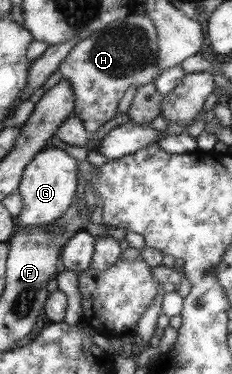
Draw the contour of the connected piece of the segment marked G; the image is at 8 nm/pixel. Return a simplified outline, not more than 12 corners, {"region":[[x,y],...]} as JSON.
{"region":[[55,146],[25,168],[19,227],[44,228],[77,195],[80,167]]}

